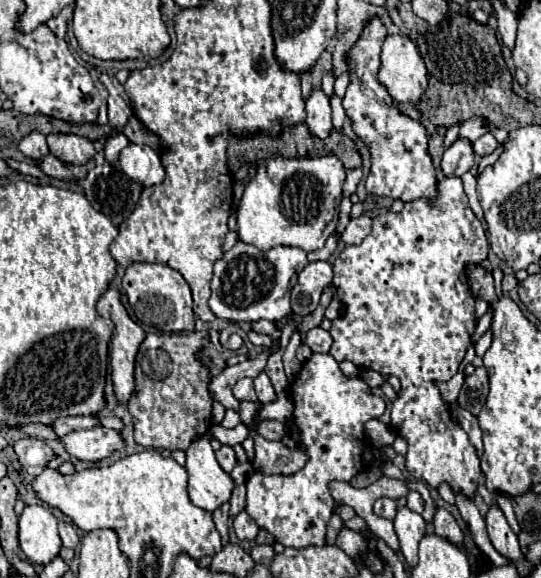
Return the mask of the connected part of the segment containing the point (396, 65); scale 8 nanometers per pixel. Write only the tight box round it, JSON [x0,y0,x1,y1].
[380,34,428,104]

